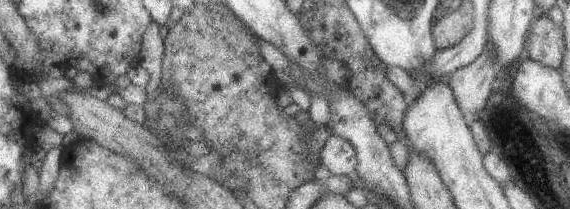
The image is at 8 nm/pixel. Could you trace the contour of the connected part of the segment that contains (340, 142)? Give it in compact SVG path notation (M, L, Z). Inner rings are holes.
M330 135L322 145L320 162L332 175L350 176L354 173L357 158L354 148L338 135Z

